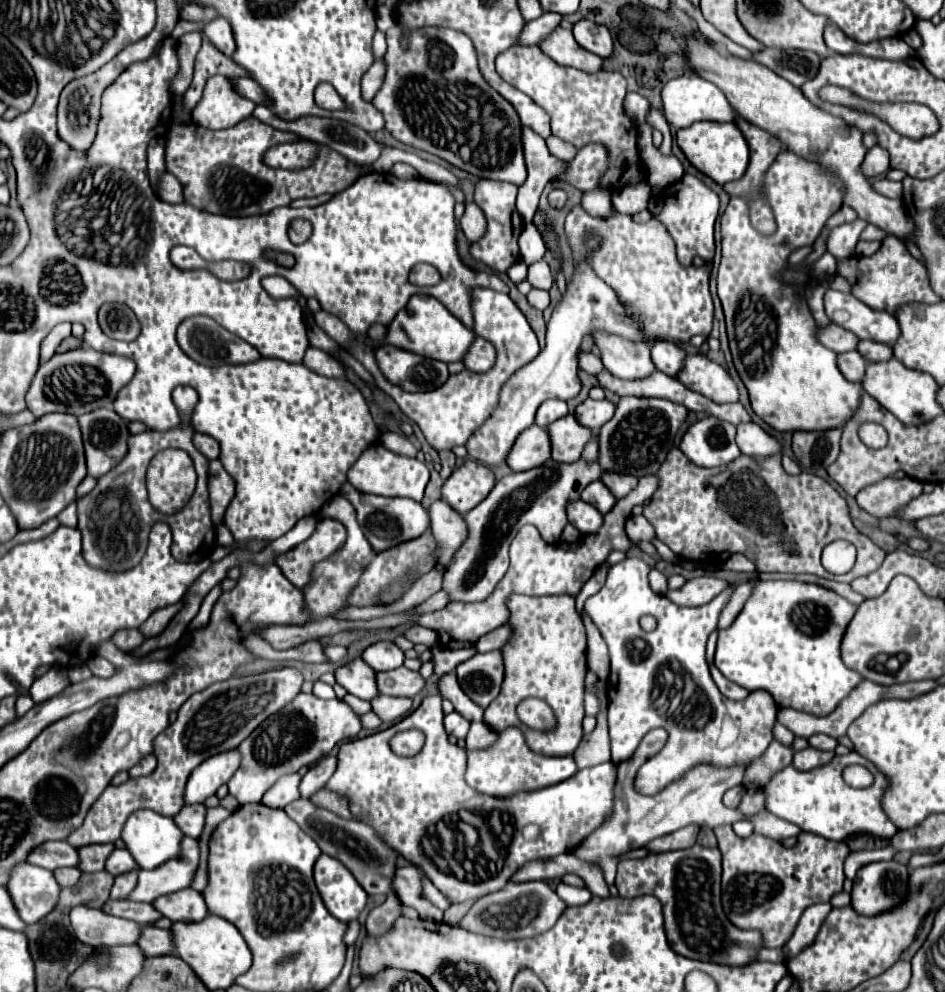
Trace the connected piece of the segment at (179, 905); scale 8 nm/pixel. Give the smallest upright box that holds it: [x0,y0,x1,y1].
[152,887,208,921]

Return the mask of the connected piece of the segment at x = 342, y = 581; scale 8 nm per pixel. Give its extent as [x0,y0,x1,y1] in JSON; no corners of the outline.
[304,495,374,619]

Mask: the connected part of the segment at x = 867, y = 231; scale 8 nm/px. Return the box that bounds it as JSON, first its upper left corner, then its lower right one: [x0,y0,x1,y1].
[860,224,887,241]

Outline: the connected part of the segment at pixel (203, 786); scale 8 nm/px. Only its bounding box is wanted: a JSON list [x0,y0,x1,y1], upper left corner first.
[186,749,240,803]

